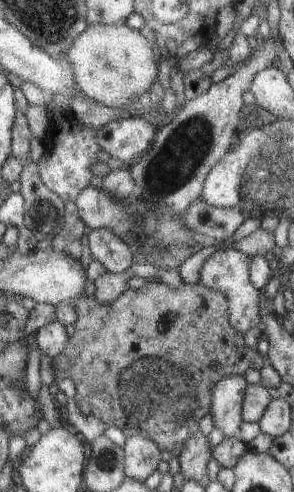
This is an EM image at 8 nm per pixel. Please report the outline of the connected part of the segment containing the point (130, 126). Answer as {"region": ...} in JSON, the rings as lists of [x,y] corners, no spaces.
{"region":[[[128,118],[102,126],[97,130],[97,141],[103,149],[104,157],[113,157],[125,164],[151,147],[156,130],[145,118]]]}

